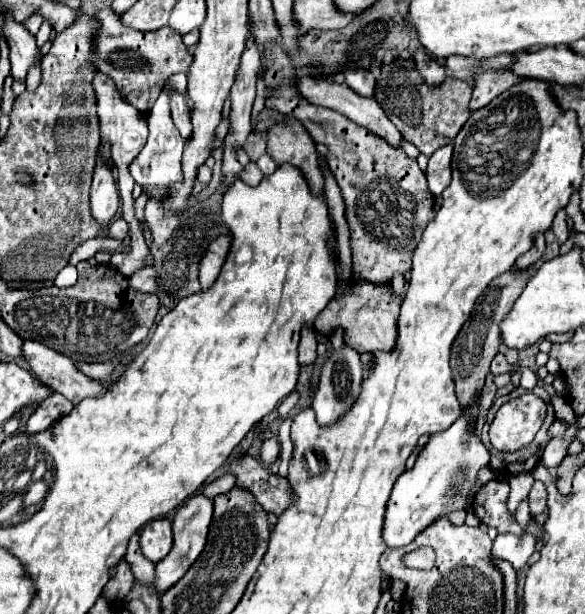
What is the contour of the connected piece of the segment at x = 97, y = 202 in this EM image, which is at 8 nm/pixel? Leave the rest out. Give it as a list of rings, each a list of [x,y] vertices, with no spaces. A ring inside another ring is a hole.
[[[99,160],[91,184],[91,212],[99,224],[107,226],[111,218],[117,214],[117,210],[119,210],[119,192],[117,182],[113,178],[113,170],[103,160]]]

